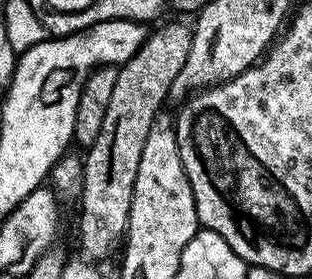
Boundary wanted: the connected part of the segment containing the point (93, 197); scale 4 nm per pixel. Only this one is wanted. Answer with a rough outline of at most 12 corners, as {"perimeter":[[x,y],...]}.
{"perimeter":[[167,23],[119,67],[83,159],[82,258],[127,234],[149,129],[189,57]]}

